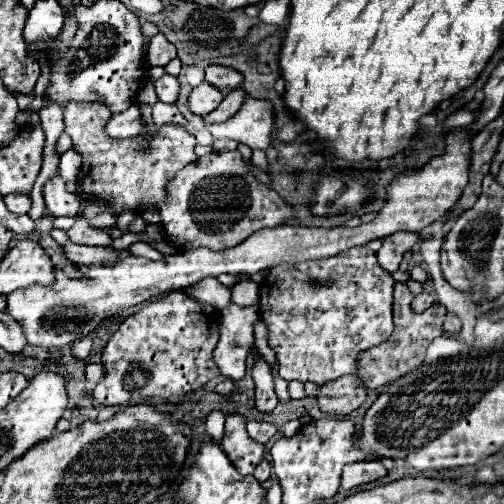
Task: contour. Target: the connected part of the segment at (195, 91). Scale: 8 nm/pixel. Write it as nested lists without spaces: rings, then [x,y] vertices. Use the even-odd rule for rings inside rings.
[[[202,82],[200,86],[192,88],[192,92],[188,96],[188,108],[192,114],[206,116],[208,112],[212,112],[220,104],[222,98],[224,98],[224,94],[218,88],[212,88],[210,84]]]

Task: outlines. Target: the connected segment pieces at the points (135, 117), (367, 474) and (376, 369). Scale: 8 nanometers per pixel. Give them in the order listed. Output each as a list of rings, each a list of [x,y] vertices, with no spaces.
[[[134,104],[132,108],[112,114],[112,120],[106,124],[106,134],[112,138],[134,138],[144,130],[140,108]]]
[[[356,462],[356,464],[348,464],[344,466],[342,472],[342,490],[350,490],[368,482],[376,482],[380,478],[384,478],[388,474],[388,470],[384,466],[378,466],[374,462]]]
[[[398,282],[394,286],[394,332],[384,344],[370,348],[368,352],[360,354],[358,376],[364,382],[364,386],[370,390],[378,390],[378,388],[394,382],[396,378],[408,374],[416,366],[420,366],[422,360],[426,358],[426,350],[428,350],[430,342],[442,334],[442,322],[446,316],[446,308],[444,306],[432,306],[426,312],[416,314],[412,310],[412,298],[414,296],[406,284]]]

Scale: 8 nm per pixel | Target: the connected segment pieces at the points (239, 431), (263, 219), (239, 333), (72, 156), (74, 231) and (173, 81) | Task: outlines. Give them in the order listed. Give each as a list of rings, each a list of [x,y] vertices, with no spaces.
[[[238,414],[226,416],[222,450],[244,476],[252,474],[258,462],[264,458],[264,446],[250,440],[250,436],[246,434],[246,420]]]
[[[238,150],[234,152],[210,152],[188,168],[180,170],[166,188],[168,200],[160,204],[162,228],[166,238],[178,248],[200,248],[224,250],[244,242],[250,234],[262,228],[274,228],[294,212],[282,198],[264,186],[242,160]]]
[[[230,304],[222,310],[220,342],[214,350],[214,362],[220,374],[230,380],[242,380],[246,374],[246,358],[254,344],[252,326],[260,320],[258,306],[242,308]]]
[[[70,148],[66,154],[62,154],[58,172],[64,180],[76,180],[76,172],[80,172],[80,154],[74,148]]]
[[[76,216],[76,222],[66,232],[66,236],[70,238],[70,242],[74,242],[74,244],[86,244],[86,246],[108,246],[112,242],[112,238],[106,232],[90,228],[88,220],[82,218],[82,216]]]
[[[162,74],[158,80],[154,80],[154,90],[156,90],[156,96],[160,102],[176,102],[178,98],[178,90],[180,90],[180,84],[178,84],[178,78],[170,76],[170,74]]]

